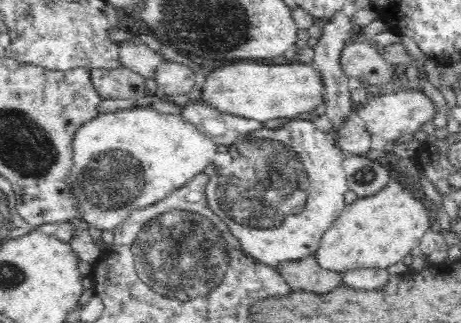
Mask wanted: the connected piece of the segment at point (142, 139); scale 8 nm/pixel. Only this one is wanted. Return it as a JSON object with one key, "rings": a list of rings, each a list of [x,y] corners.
{"rings":[[[135,106],[98,115],[78,128],[73,147],[74,168],[70,170],[69,181],[80,201],[81,219],[88,227],[111,232],[126,221],[133,211],[156,204],[182,188],[194,176],[202,174],[210,164],[214,164],[214,156],[218,154],[218,144],[193,124],[176,114],[160,113],[150,106]]]}

